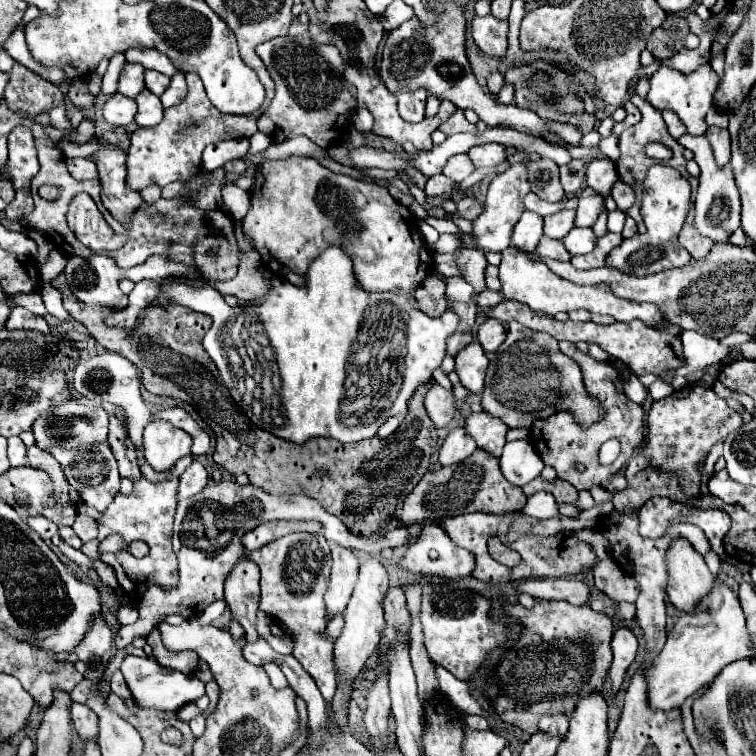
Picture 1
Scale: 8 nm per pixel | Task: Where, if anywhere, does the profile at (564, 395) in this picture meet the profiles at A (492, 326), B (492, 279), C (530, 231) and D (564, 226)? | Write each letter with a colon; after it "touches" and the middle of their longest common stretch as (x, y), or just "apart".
A: touches (502, 341)
B: apart
C: apart
D: apart

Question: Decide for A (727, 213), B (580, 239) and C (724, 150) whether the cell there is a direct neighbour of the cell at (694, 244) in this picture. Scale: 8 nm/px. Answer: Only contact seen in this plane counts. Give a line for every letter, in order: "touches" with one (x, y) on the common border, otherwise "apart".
A: touches (696, 228)
B: apart
C: apart

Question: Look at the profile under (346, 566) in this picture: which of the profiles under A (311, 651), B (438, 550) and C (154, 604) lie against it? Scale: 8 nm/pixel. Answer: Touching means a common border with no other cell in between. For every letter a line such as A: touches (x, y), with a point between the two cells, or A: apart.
A: touches (328, 581)
B: apart
C: touches (346, 546)

